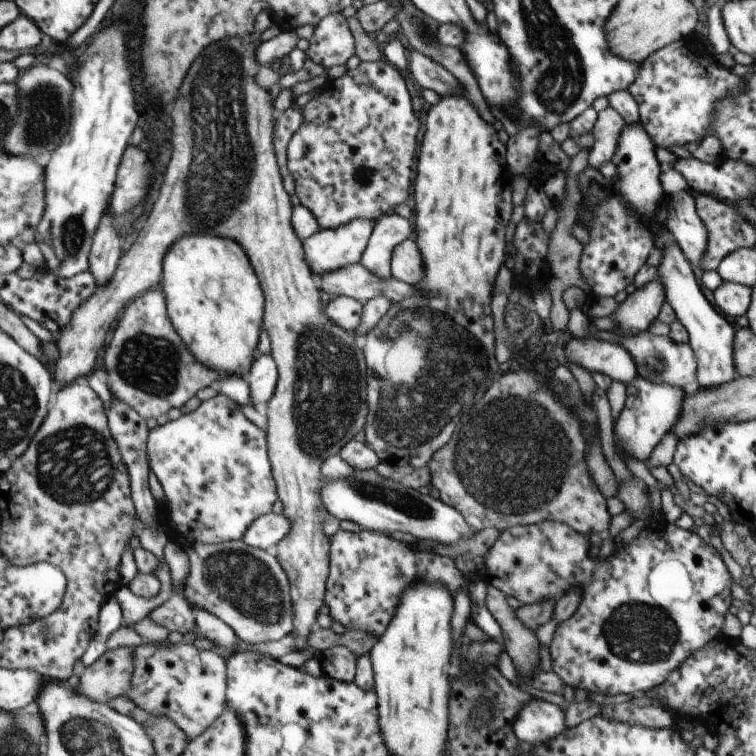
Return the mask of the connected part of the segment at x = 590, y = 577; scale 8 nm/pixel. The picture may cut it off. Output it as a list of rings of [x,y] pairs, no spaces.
[[[540,522],[534,525],[517,525],[512,529],[502,531],[498,540],[489,552],[486,554],[484,566],[484,578],[493,588],[500,590],[507,598],[512,597],[523,604],[540,603],[545,599],[558,600],[564,595],[568,589],[573,587],[581,588],[581,602],[578,609],[568,618],[557,626],[552,644],[550,644],[549,652],[552,658],[553,672],[562,679],[562,681],[570,685],[573,689],[584,689],[589,693],[603,694],[615,696],[617,694],[634,694],[634,692],[647,692],[650,689],[661,686],[672,671],[677,670],[689,657],[700,652],[704,646],[708,645],[714,638],[721,636],[724,624],[724,615],[734,602],[731,596],[732,578],[727,567],[725,566],[720,554],[709,543],[704,542],[700,536],[693,530],[682,530],[674,523],[664,524],[664,530],[660,533],[650,531],[646,528],[634,538],[633,542],[624,548],[619,554],[613,552],[610,557],[605,560],[596,558],[592,560],[586,558],[585,553],[590,550],[590,542],[588,537],[575,532],[563,523]]]

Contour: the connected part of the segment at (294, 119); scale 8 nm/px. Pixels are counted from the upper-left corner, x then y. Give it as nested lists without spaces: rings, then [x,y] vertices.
[[[293,104],[284,112],[275,114],[275,154],[281,171],[284,189],[289,197],[295,195],[295,181],[288,169],[288,149],[292,136],[304,123],[303,108]]]

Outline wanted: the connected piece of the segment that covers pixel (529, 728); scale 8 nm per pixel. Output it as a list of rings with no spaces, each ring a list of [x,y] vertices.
[[[531,698],[513,726],[512,732],[521,742],[538,747],[567,730],[565,710],[546,700]]]

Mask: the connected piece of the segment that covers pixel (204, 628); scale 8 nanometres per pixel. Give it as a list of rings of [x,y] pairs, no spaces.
[[[199,605],[193,606],[193,612],[195,613],[196,630],[199,631],[202,638],[212,640],[217,644],[214,650],[222,655],[224,660],[232,653],[236,653],[231,650],[237,635],[228,624]]]

